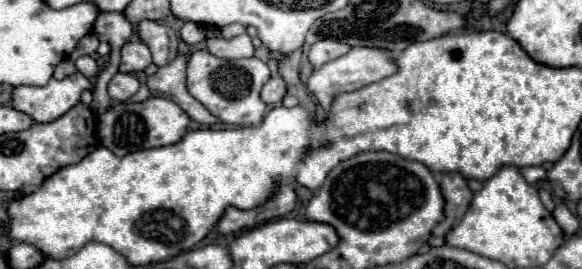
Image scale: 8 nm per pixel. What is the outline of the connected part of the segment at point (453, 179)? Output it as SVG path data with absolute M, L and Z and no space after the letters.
M443 173L441 175L441 191L445 195L445 219L433 229L433 235L447 235L451 227L459 225L463 219L463 211L467 211L467 203L471 203L473 191L467 185L467 179L459 173Z

